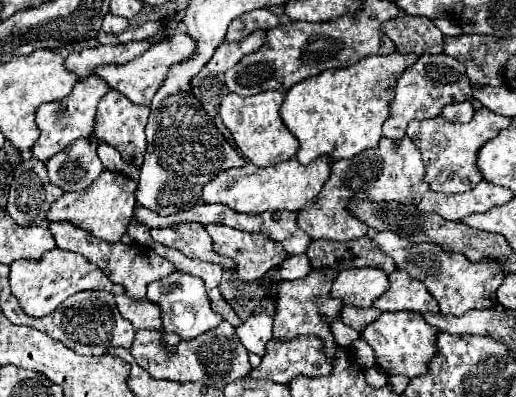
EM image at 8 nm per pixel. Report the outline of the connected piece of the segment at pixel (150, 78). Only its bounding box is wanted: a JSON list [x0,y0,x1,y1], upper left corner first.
[95,32,197,106]

